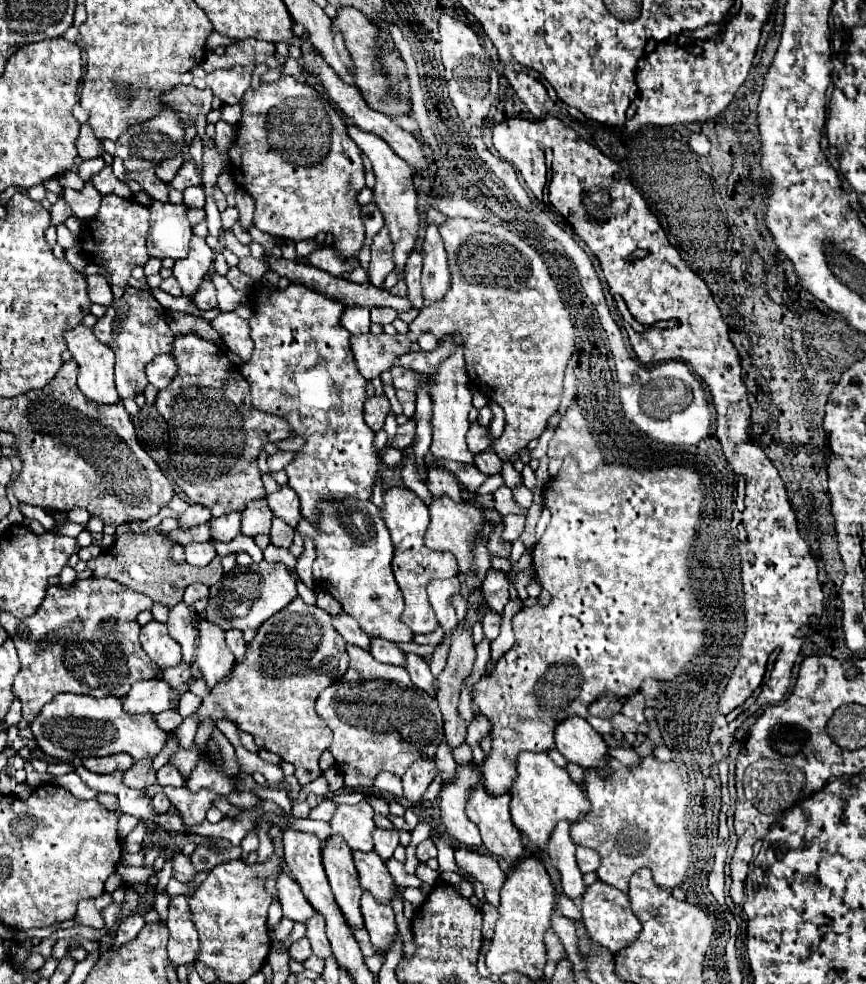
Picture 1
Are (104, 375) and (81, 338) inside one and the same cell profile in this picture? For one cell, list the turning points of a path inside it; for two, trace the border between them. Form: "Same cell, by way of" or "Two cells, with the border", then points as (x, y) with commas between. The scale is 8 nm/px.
Same cell, by way of (91, 361)

